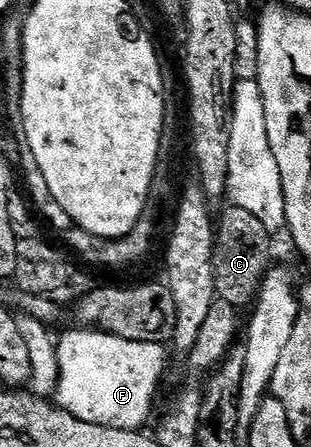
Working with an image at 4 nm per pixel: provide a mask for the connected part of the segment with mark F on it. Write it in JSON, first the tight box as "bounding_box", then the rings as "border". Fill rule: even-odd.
{"bounding_box":[56,330,165,430],"border":[[[77,330],[69,332],[56,341],[60,381],[57,383],[56,399],[60,407],[66,408],[75,418],[92,424],[106,424],[112,428],[141,430],[149,420],[161,375],[165,372],[165,344],[135,342],[112,332],[100,330]]]}

